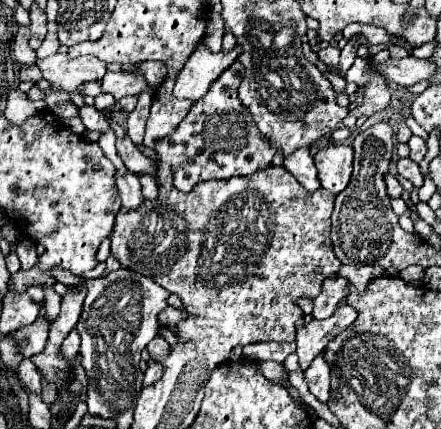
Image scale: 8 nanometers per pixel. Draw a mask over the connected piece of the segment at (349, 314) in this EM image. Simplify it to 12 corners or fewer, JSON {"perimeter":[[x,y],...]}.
{"perimeter":[[348,304],[320,322],[296,330],[300,368],[324,352],[326,344],[356,320]]}

